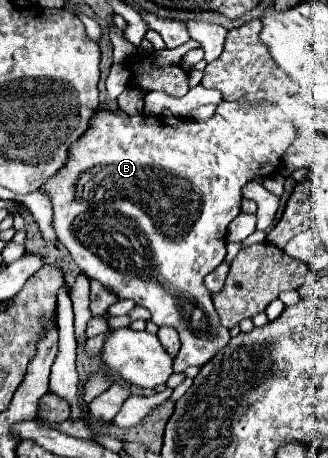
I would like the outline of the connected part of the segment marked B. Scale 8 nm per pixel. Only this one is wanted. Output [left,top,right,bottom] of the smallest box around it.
[41,102,297,372]

